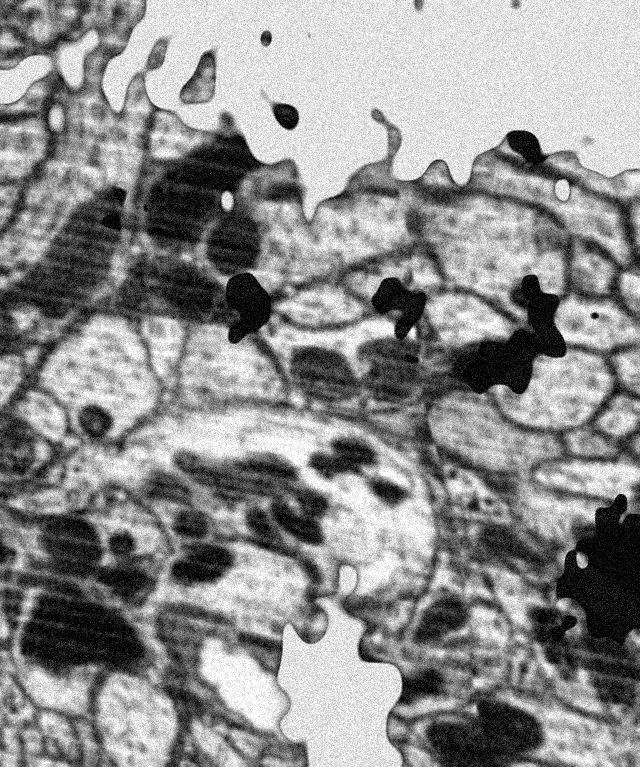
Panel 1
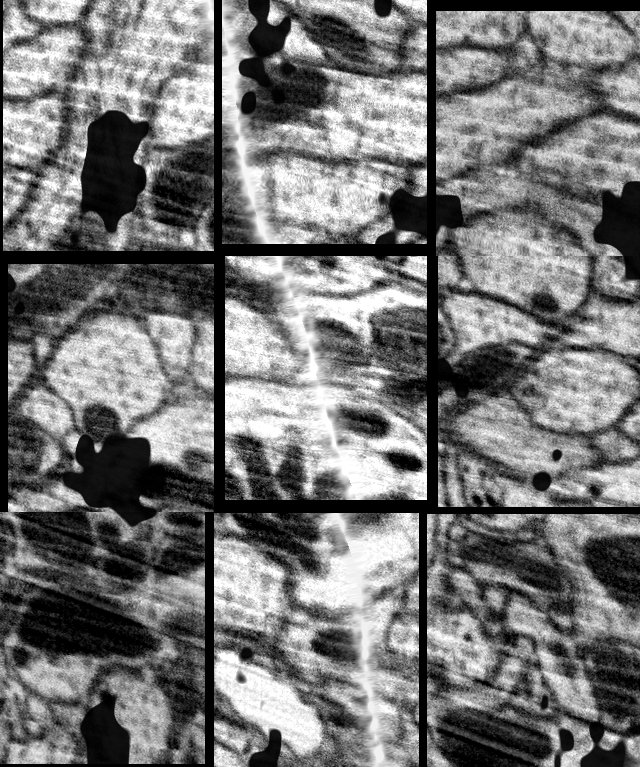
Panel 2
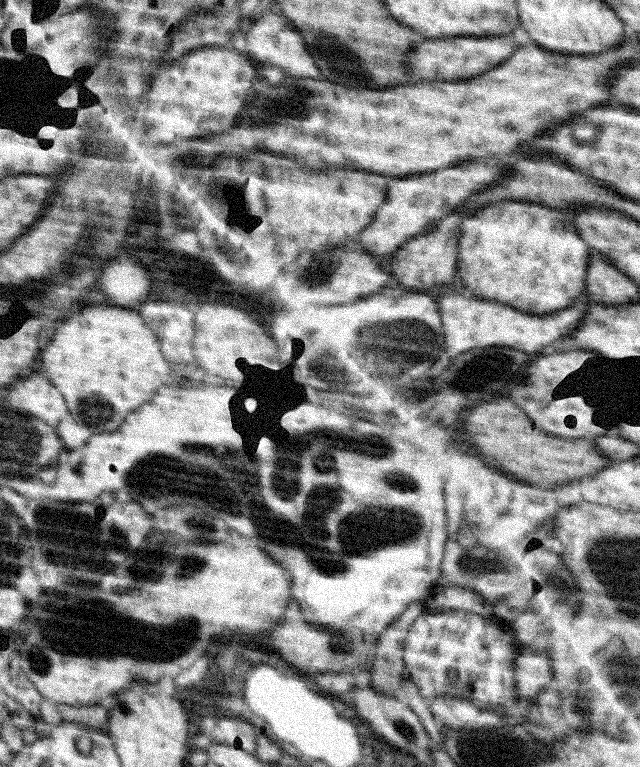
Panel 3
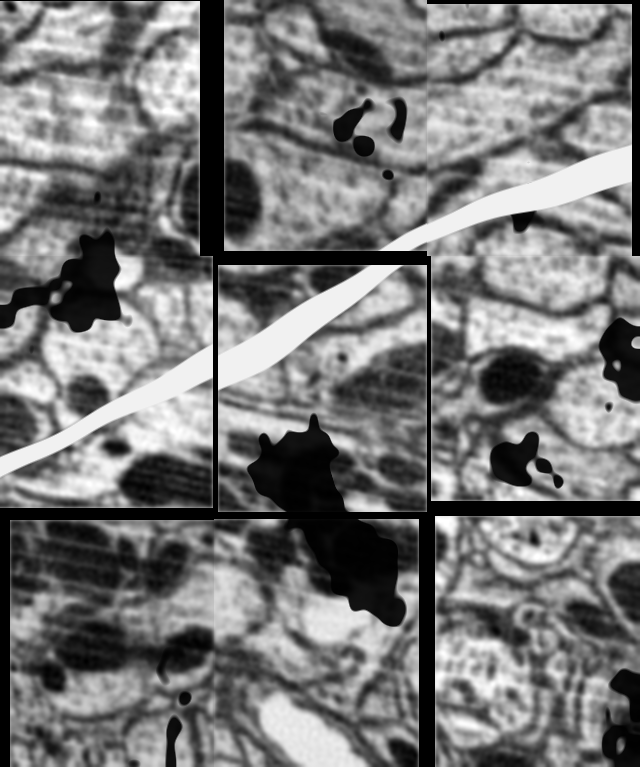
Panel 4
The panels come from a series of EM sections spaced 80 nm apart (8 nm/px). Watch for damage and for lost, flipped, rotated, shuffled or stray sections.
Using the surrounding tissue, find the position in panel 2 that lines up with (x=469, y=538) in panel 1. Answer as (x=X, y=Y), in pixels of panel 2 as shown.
(x=470, y=549)

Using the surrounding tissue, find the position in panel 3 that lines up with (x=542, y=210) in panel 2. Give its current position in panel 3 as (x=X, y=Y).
(x=530, y=199)

